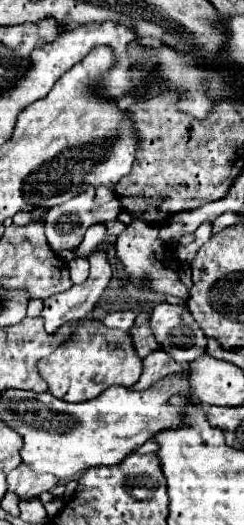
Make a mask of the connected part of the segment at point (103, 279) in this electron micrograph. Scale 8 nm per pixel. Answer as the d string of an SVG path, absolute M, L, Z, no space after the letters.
M96 252L90 256L90 276L86 282L72 286L70 290L50 296L44 300L44 328L48 334L56 334L58 328L70 322L78 322L86 318L102 296L112 276L112 268L104 252Z

